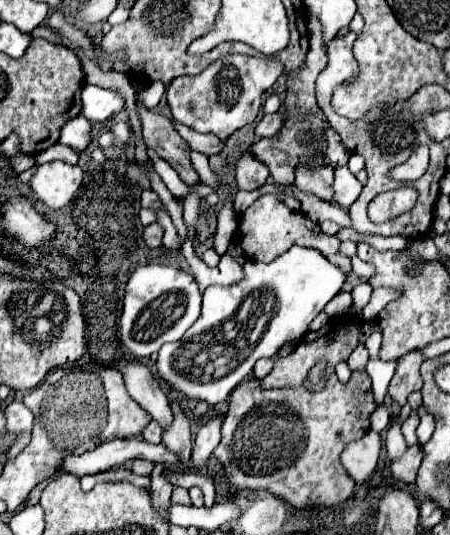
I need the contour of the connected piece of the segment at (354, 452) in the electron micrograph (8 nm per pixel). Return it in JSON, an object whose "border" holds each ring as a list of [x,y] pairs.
{"border":[[[368,431],[362,439],[354,441],[344,449],[340,461],[346,473],[354,479],[354,483],[362,485],[374,473],[378,455],[380,455],[380,435],[374,431]]]}

